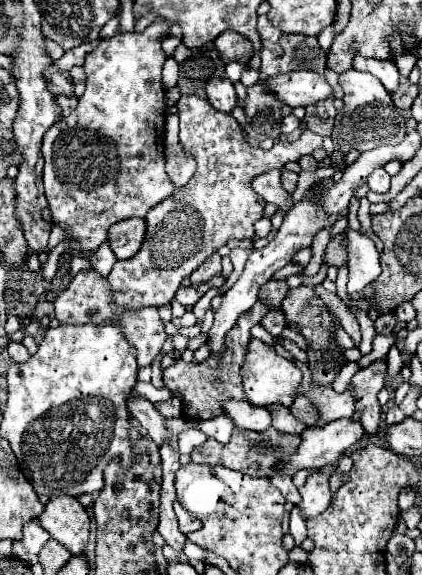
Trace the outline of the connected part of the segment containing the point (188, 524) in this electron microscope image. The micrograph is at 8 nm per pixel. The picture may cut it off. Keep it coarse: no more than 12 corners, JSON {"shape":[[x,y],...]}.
{"shape":[[175,501],[175,513],[179,531],[189,535],[201,529],[201,521],[187,513],[179,501]]}

